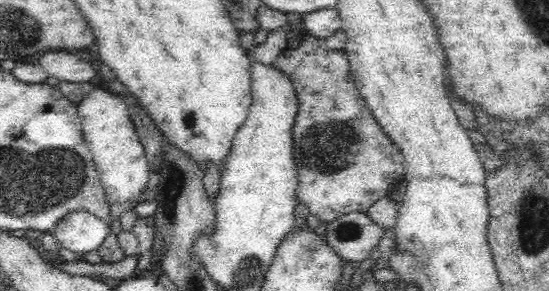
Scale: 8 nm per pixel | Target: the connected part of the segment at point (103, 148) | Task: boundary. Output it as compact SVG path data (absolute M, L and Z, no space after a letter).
M97 88L78 105L78 116L83 137L92 154L107 203L137 204L147 186L150 168L143 144L125 102L113 93Z

